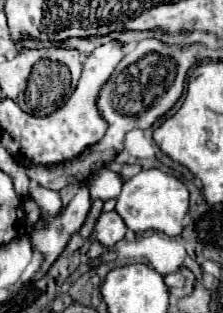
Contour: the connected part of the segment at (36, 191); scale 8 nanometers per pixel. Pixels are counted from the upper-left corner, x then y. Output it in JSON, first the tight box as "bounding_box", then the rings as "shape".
{"bounding_box":[29,184,61,212],"shape":[[[33,184],[29,188],[29,198],[33,198],[41,210],[47,210],[47,212],[59,212],[61,210],[61,200],[59,200],[57,192],[53,192],[53,190],[43,190],[41,186]]]}

